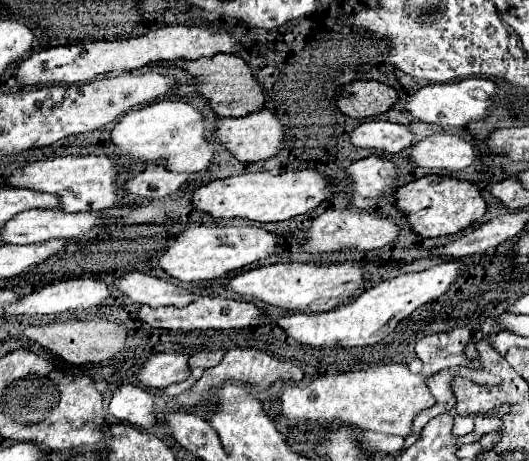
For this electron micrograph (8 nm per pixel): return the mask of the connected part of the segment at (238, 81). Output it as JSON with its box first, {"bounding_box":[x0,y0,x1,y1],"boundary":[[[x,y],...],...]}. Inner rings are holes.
{"bounding_box":[176,53,266,117],"boundary":[[[218,53],[214,57],[202,57],[196,61],[176,61],[178,67],[190,71],[198,83],[198,91],[210,99],[212,109],[222,117],[246,117],[250,113],[262,111],[266,105],[266,93],[262,83],[256,81],[252,67],[238,55]],[[230,103],[236,103],[230,107]]]}

